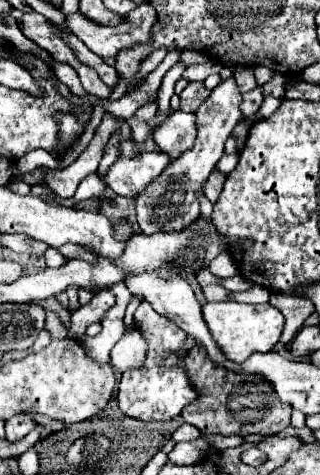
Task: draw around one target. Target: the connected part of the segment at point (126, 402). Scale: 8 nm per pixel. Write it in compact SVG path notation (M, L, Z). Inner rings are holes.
M142 301L138 311L134 313L134 323L142 331L148 343L148 357L146 357L144 367L124 371L120 389L118 389L120 409L124 415L140 419L140 421L174 419L180 415L180 411L186 405L190 405L198 397L188 375L180 367L180 357L178 357L178 349L186 343L186 333L164 315L158 315L146 301Z

